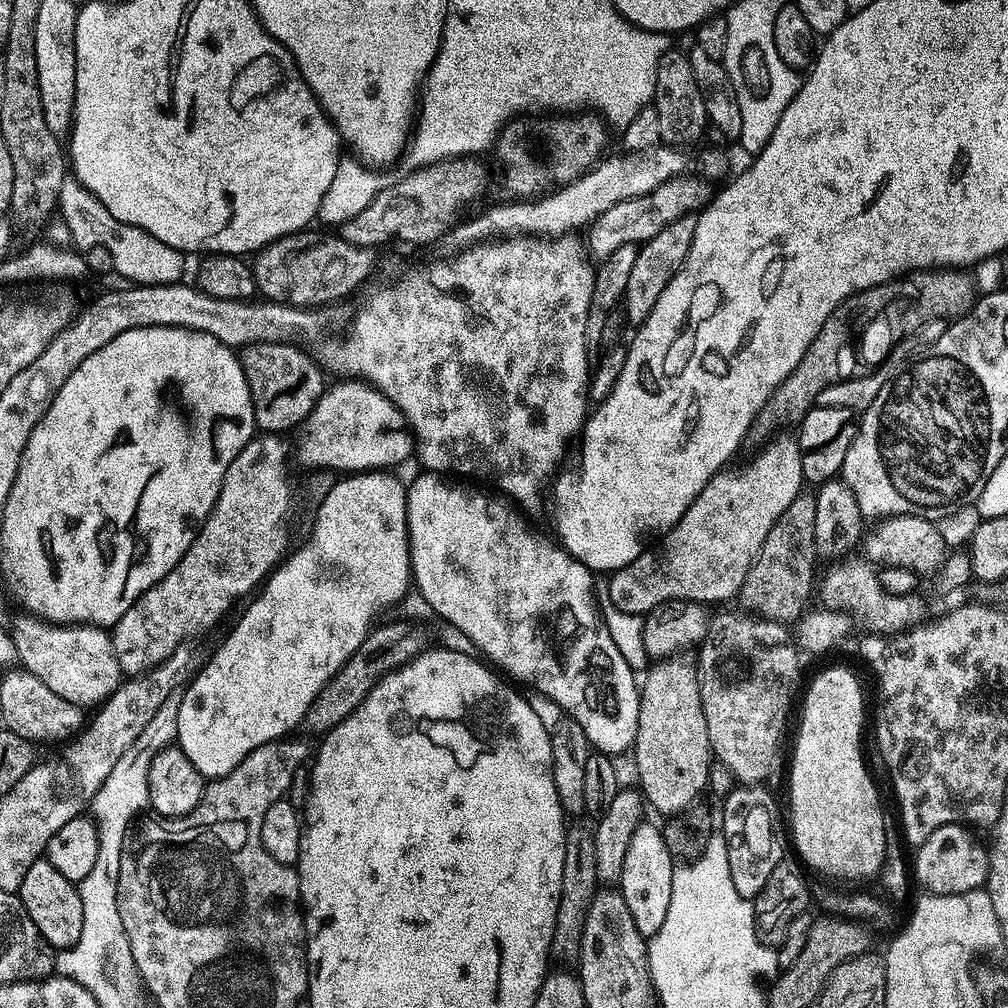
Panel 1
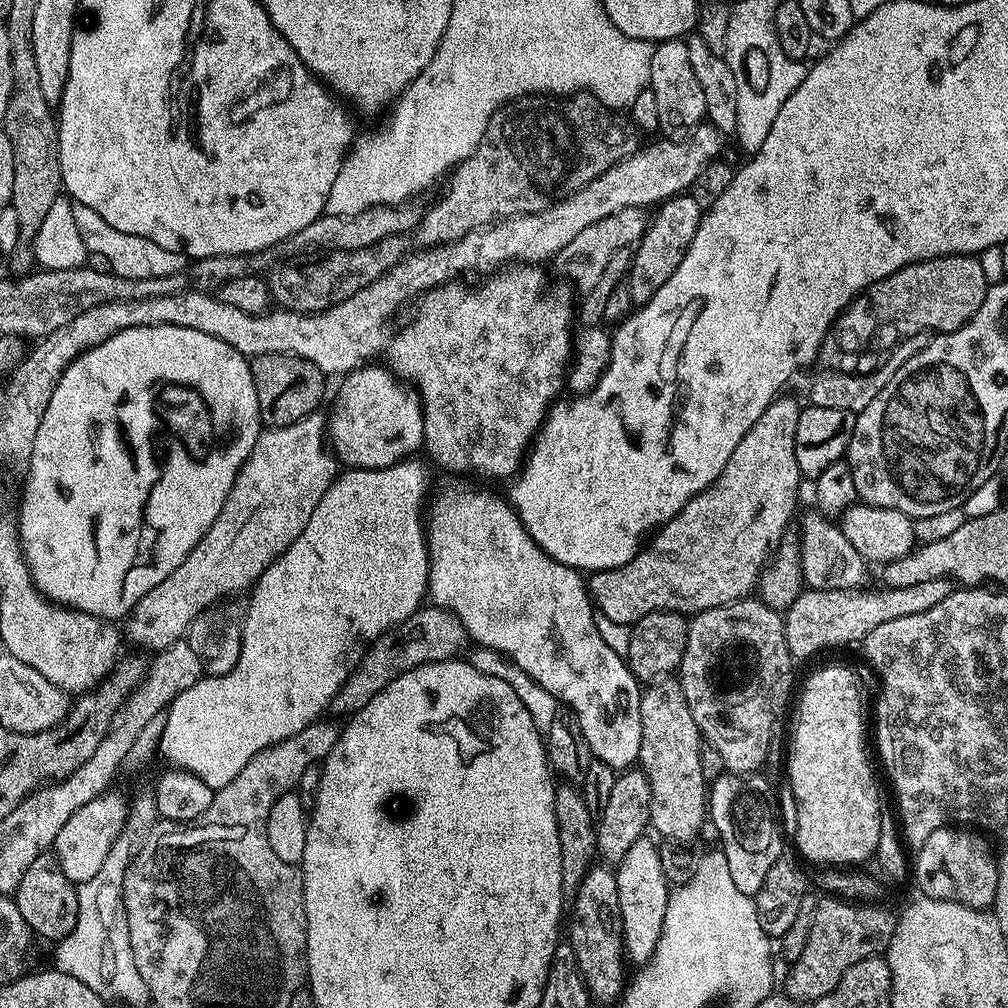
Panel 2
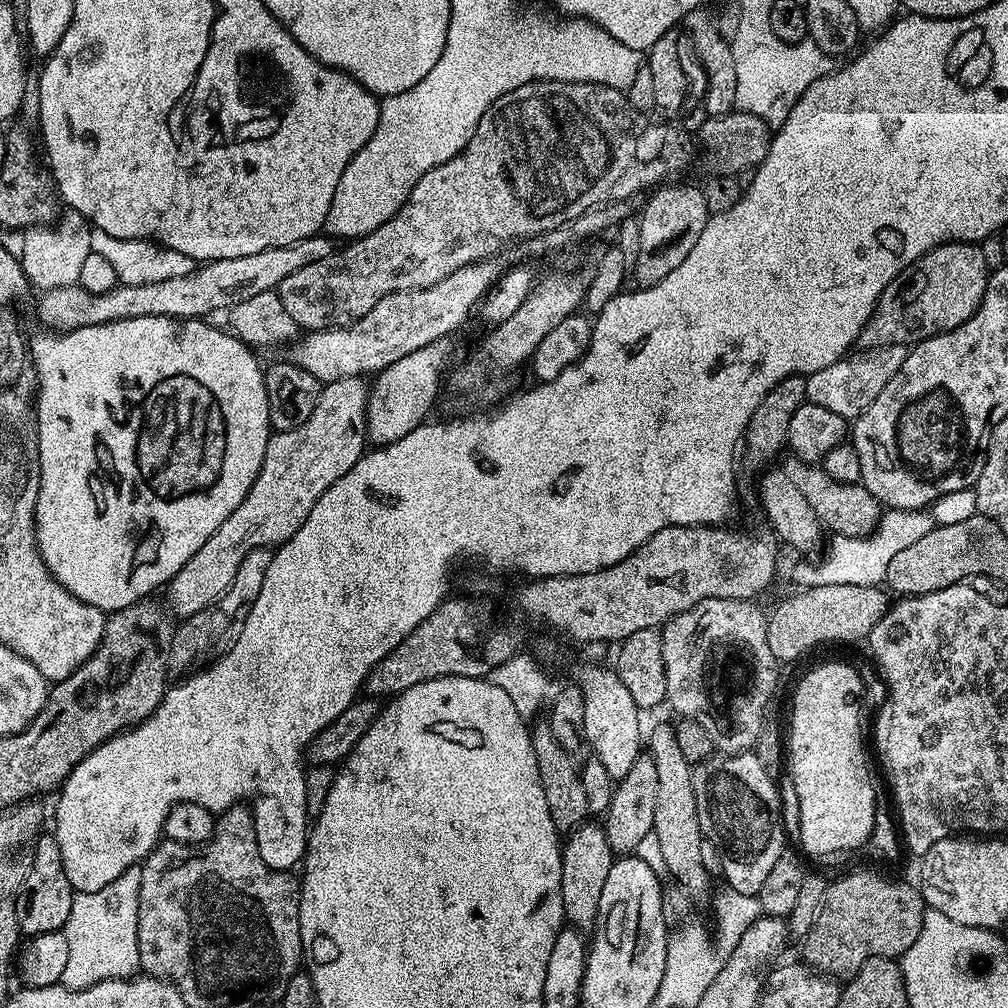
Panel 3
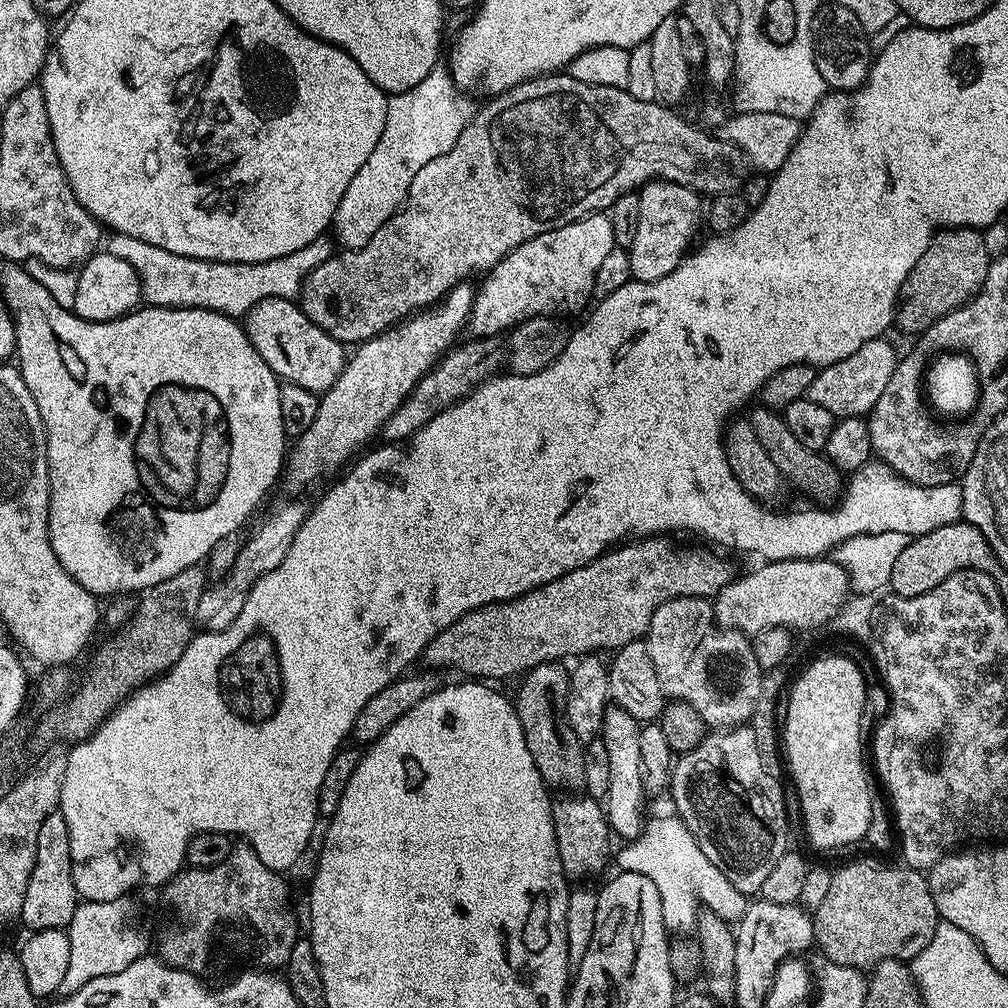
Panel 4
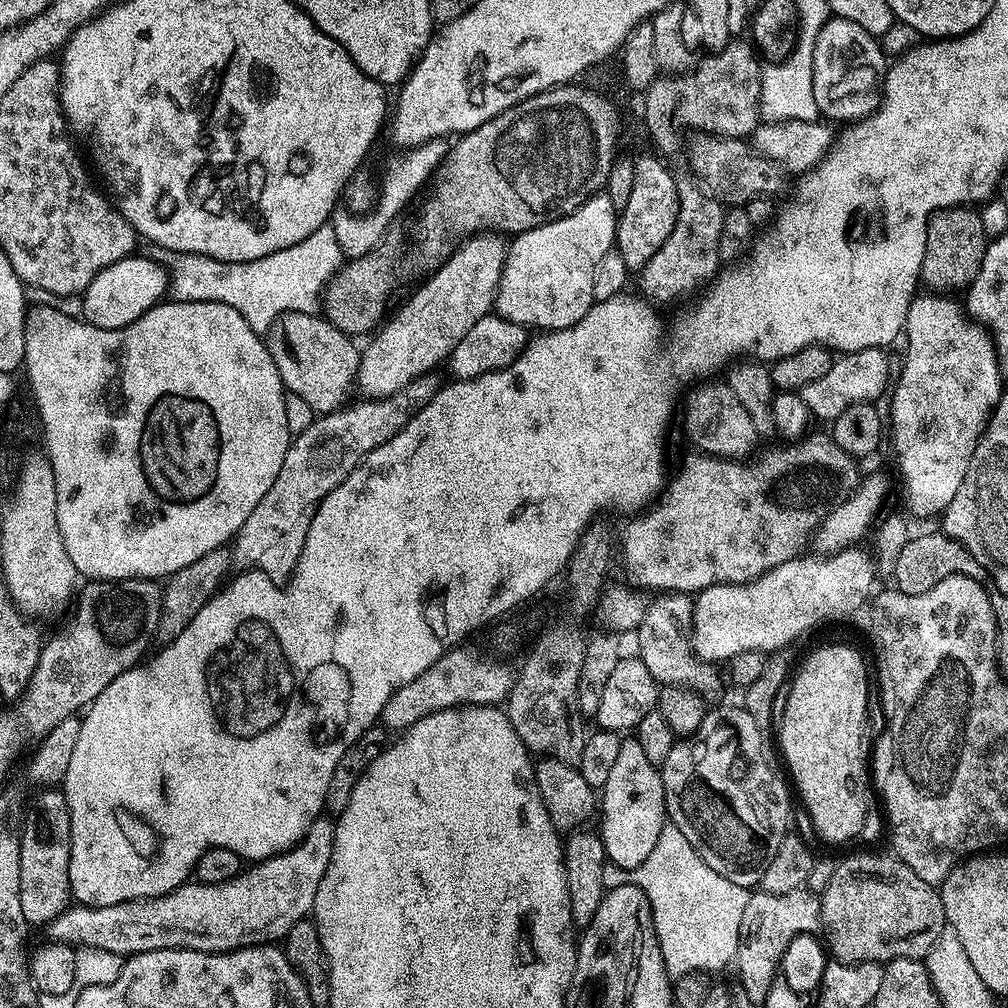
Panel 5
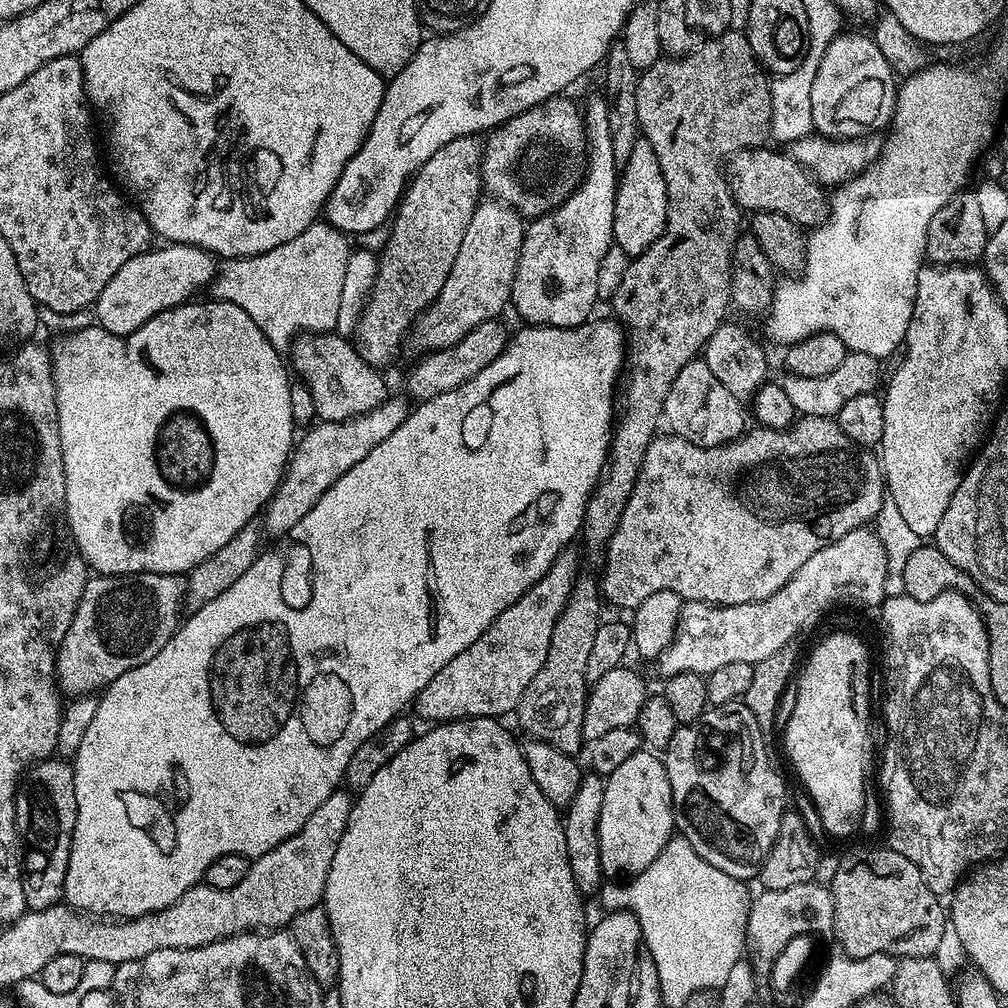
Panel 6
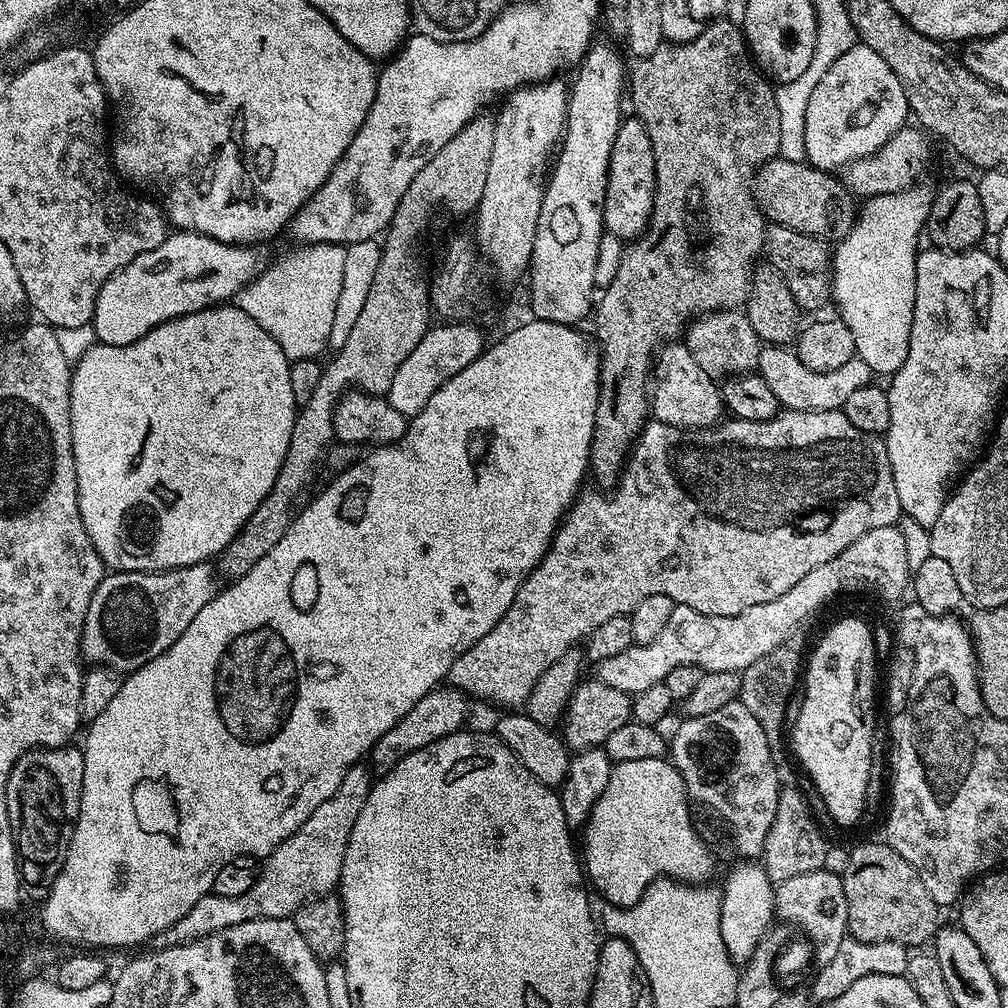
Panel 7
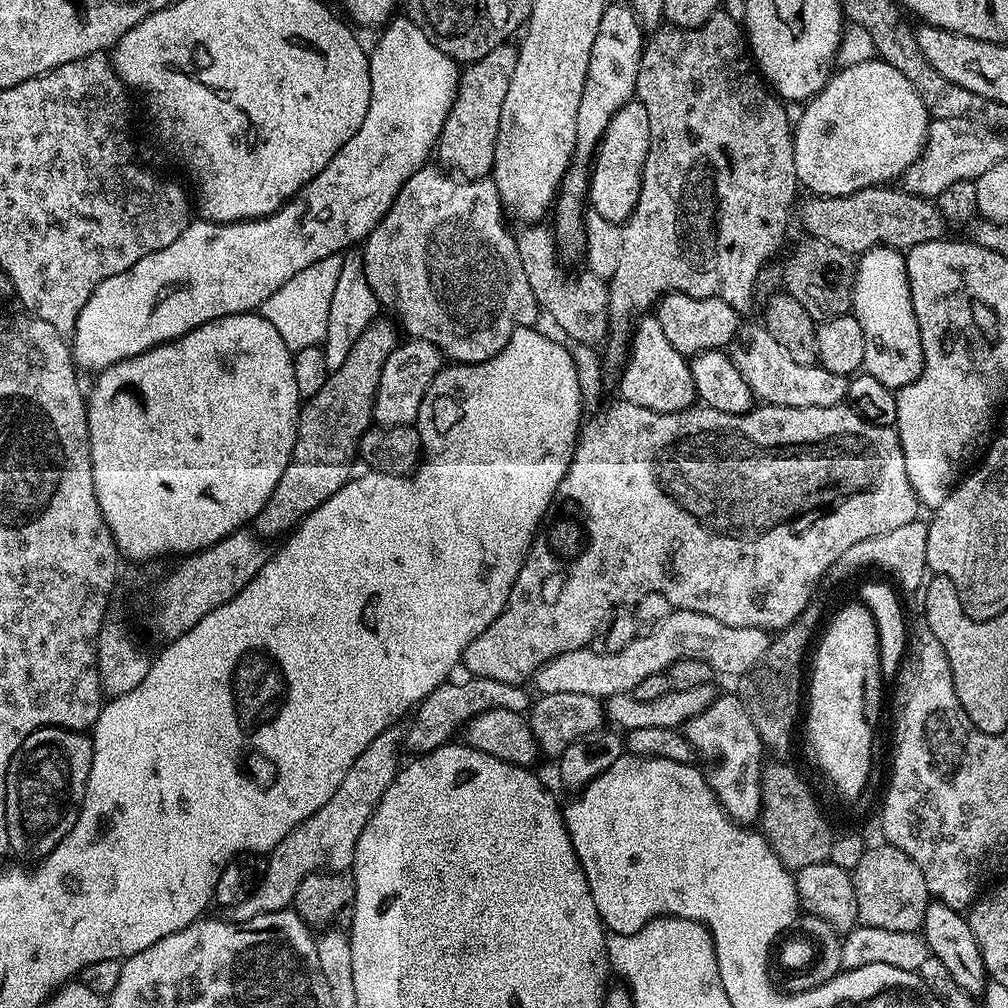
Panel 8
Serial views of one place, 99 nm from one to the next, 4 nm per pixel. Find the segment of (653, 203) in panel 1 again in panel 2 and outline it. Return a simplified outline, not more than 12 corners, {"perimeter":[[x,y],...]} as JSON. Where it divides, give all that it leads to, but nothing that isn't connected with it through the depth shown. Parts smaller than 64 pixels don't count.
{"perimeter":[[645,209],[586,226],[554,257],[581,293],[598,286],[617,250],[640,243]]}

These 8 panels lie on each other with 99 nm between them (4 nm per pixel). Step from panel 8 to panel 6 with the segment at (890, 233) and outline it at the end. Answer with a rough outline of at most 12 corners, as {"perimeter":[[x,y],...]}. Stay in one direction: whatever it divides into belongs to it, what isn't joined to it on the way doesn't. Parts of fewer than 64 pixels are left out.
{"perimeter":[[787,151],[728,157],[728,189],[752,214],[804,230],[825,223],[829,193]]}

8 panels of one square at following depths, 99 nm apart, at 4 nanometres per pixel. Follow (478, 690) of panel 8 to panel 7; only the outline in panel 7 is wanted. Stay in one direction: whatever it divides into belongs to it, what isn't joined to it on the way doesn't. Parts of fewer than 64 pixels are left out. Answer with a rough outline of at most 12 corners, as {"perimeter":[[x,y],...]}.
{"perimeter":[[427,692],[375,743],[379,769],[461,731],[470,702]]}

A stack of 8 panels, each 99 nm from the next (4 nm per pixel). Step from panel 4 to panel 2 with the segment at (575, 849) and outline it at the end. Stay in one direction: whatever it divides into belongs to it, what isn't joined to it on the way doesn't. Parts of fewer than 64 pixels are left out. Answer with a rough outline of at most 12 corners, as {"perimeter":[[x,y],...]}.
{"perimeter":[[586,873],[566,936],[591,999],[626,988],[618,882]]}

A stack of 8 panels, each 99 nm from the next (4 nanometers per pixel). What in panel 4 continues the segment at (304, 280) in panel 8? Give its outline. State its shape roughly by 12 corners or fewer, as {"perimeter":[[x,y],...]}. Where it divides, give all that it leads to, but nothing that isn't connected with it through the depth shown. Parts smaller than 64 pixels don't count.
{"perimeter":[[112,232],[106,251],[134,268],[157,308],[247,317],[299,297],[334,254],[327,235],[294,254],[223,264]]}

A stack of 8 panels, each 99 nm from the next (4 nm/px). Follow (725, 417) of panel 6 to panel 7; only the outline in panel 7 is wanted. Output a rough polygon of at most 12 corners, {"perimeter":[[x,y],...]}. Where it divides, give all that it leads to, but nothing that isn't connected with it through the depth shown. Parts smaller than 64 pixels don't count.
{"perimeter":[[682,342],[654,360],[650,412],[695,430],[721,423],[719,383]]}

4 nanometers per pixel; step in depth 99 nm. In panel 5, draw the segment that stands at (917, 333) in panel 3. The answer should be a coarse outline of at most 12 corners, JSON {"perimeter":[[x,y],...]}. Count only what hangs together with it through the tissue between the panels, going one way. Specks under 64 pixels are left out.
{"perimeter":[[975,207],[929,216],[923,287],[963,293],[990,237]]}

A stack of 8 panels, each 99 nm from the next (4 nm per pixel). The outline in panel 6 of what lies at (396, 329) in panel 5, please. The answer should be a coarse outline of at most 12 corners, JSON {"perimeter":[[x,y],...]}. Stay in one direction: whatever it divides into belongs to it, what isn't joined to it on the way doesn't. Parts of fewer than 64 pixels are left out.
{"perimeter":[[477,203],[450,274],[417,316],[421,353],[509,307],[526,224]]}

